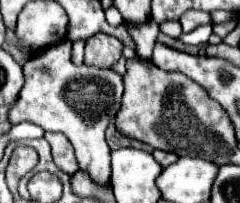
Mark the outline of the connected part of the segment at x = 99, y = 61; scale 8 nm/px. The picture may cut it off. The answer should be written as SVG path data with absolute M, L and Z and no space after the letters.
M97 33L87 39L85 65L97 69L111 69L123 57L123 43L116 37Z

